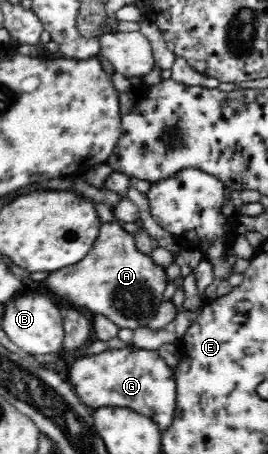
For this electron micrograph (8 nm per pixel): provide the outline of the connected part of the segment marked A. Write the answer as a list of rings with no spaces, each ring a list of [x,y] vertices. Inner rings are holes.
[[[113,221],[112,223],[102,224],[99,236],[89,250],[89,254],[73,267],[63,267],[63,269],[49,273],[48,278],[43,280],[44,284],[39,290],[43,293],[52,295],[58,303],[64,301],[67,307],[79,305],[85,307],[93,313],[109,318],[115,327],[119,329],[137,330],[149,326],[149,321],[157,315],[159,305],[163,301],[163,293],[167,287],[166,269],[153,262],[150,256],[143,255],[135,246],[135,240],[132,235],[126,233],[122,228],[123,223]]]

